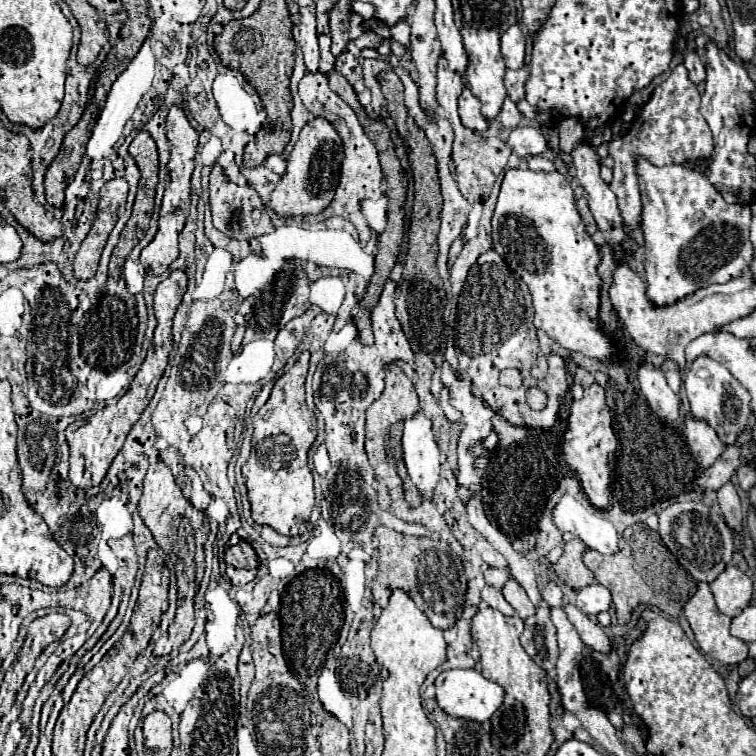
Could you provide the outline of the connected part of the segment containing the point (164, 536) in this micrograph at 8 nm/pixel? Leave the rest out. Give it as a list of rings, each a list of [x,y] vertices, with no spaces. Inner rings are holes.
[[[156,462],[148,468],[144,478],[144,492],[140,496],[138,512],[152,532],[156,544],[168,554],[174,564],[178,578],[178,610],[174,624],[190,624],[194,612],[194,594],[204,574],[204,542],[210,532],[210,524],[206,514],[192,508],[192,504],[182,496],[180,486],[174,482],[170,468],[162,462]]]

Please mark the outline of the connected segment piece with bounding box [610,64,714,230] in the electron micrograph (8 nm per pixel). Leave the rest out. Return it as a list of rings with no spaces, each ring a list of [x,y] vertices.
[[[678,64],[672,74],[654,88],[654,94],[640,110],[638,118],[630,124],[628,132],[618,140],[610,142],[610,156],[614,158],[614,178],[610,182],[612,192],[618,198],[620,212],[624,222],[636,230],[642,222],[642,200],[640,200],[640,184],[636,176],[636,160],[646,158],[654,166],[666,164],[684,164],[690,160],[708,160],[714,152],[712,132],[706,120],[698,112],[700,108],[700,92],[694,82],[688,78],[688,70],[684,64]]]

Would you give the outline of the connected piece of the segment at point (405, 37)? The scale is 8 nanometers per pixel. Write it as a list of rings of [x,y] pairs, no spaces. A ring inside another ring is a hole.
[[[400,22],[396,24],[394,28],[390,28],[390,34],[392,34],[392,40],[402,44],[406,50],[410,50],[410,28],[408,28],[408,22]]]

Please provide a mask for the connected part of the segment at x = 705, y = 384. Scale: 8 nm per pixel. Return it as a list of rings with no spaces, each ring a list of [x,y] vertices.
[[[706,354],[698,356],[692,362],[692,366],[686,370],[684,388],[686,388],[688,400],[690,400],[692,414],[700,420],[706,420],[716,430],[716,434],[720,436],[720,440],[724,444],[734,444],[736,436],[744,430],[748,416],[752,414],[748,390],[730,374],[730,370],[726,366],[722,366],[720,362],[712,360]]]

